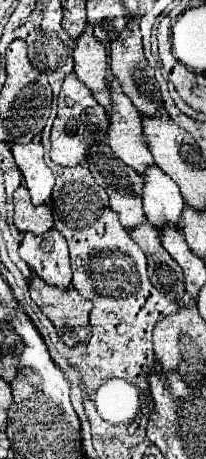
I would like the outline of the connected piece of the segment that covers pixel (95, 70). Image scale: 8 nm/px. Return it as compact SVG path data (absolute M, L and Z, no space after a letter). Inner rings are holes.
M90 28L82 32L74 48L74 72L82 84L86 84L92 92L92 98L110 112L112 96L108 90L108 56L102 44L94 40Z

